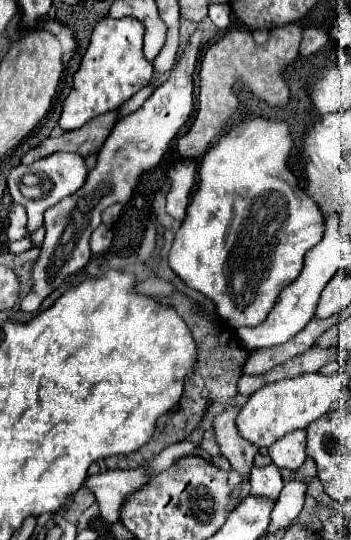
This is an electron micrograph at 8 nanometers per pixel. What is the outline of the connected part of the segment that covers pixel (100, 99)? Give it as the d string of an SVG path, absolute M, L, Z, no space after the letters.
M105 17L97 21L91 33L89 47L81 59L81 67L73 77L73 89L63 103L59 127L63 131L73 131L77 127L83 127L93 117L121 107L141 87L149 85L151 77L153 67L143 55L143 25L131 17Z

